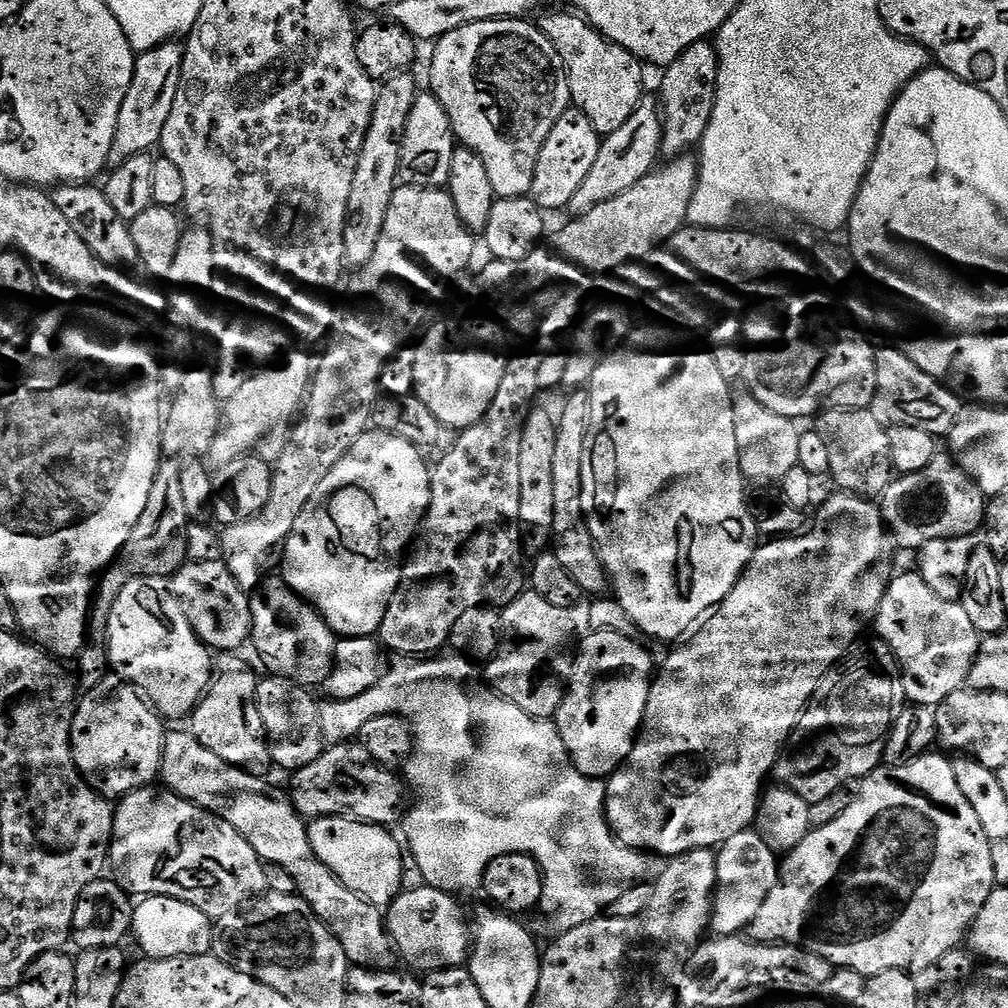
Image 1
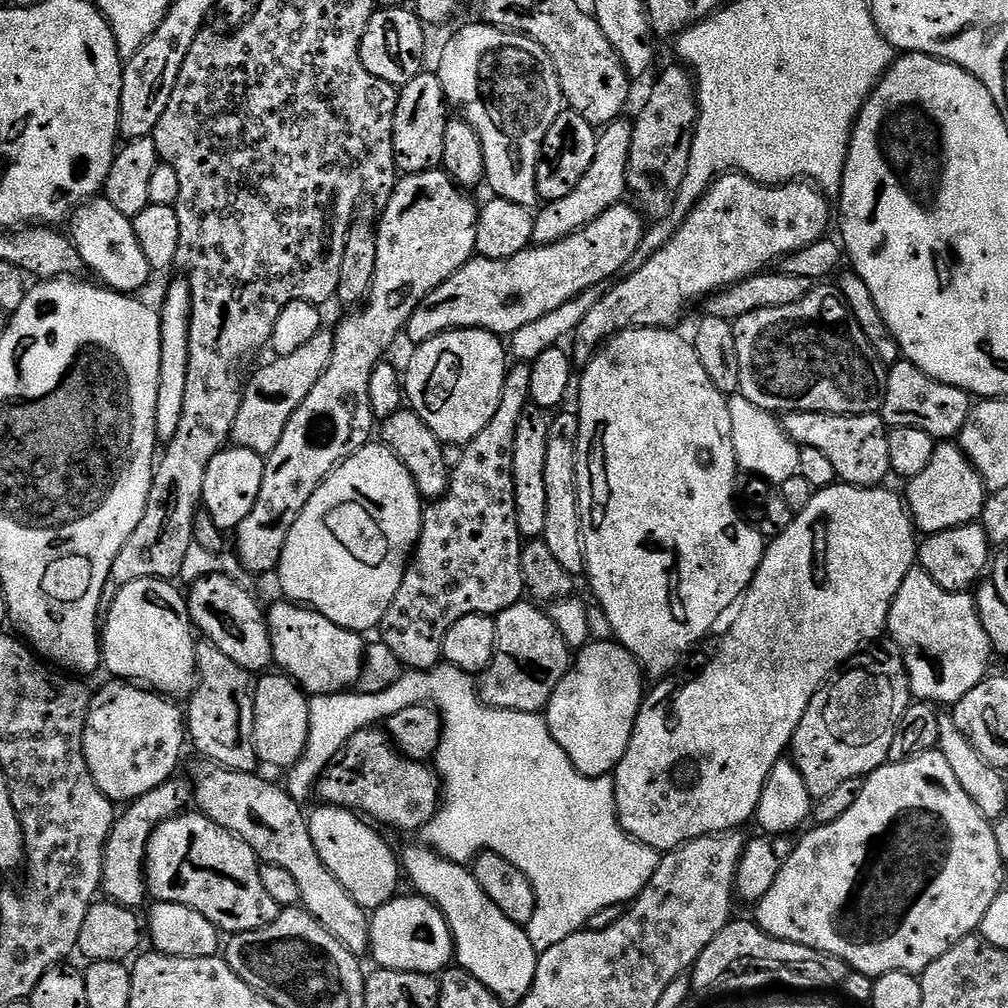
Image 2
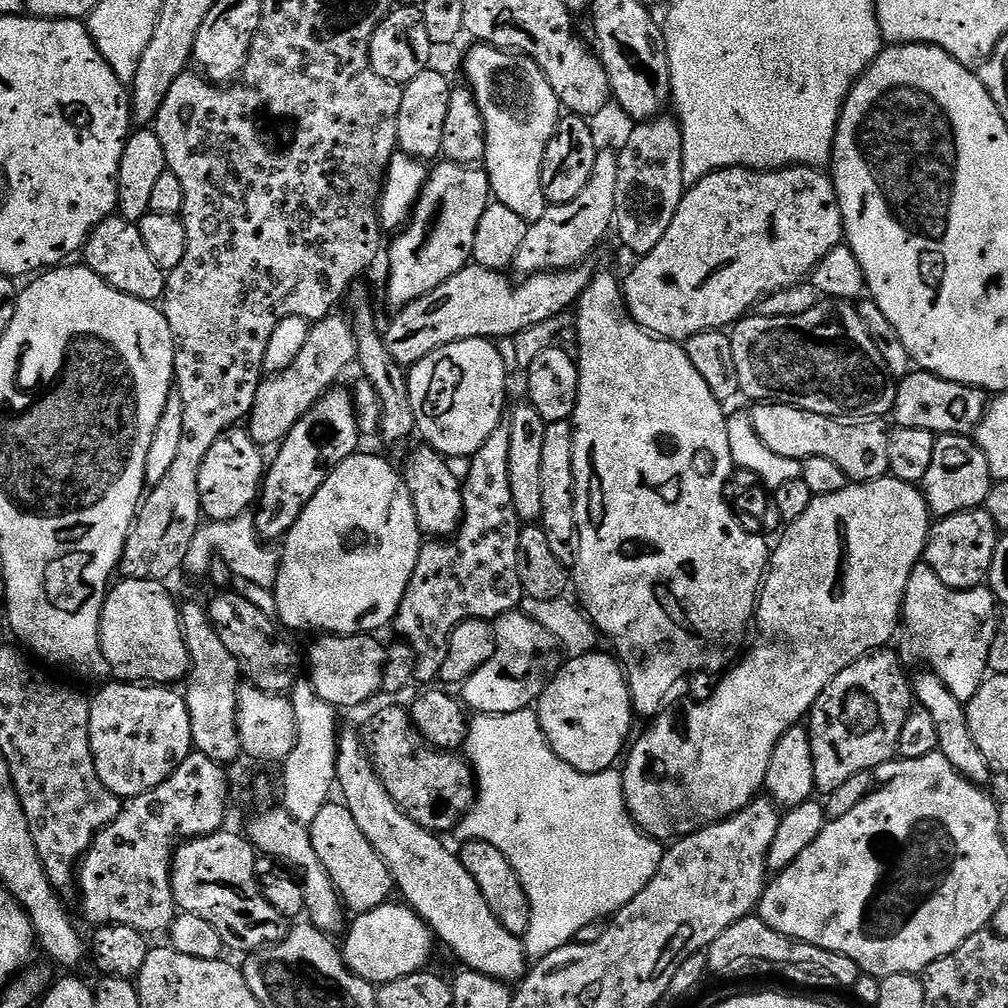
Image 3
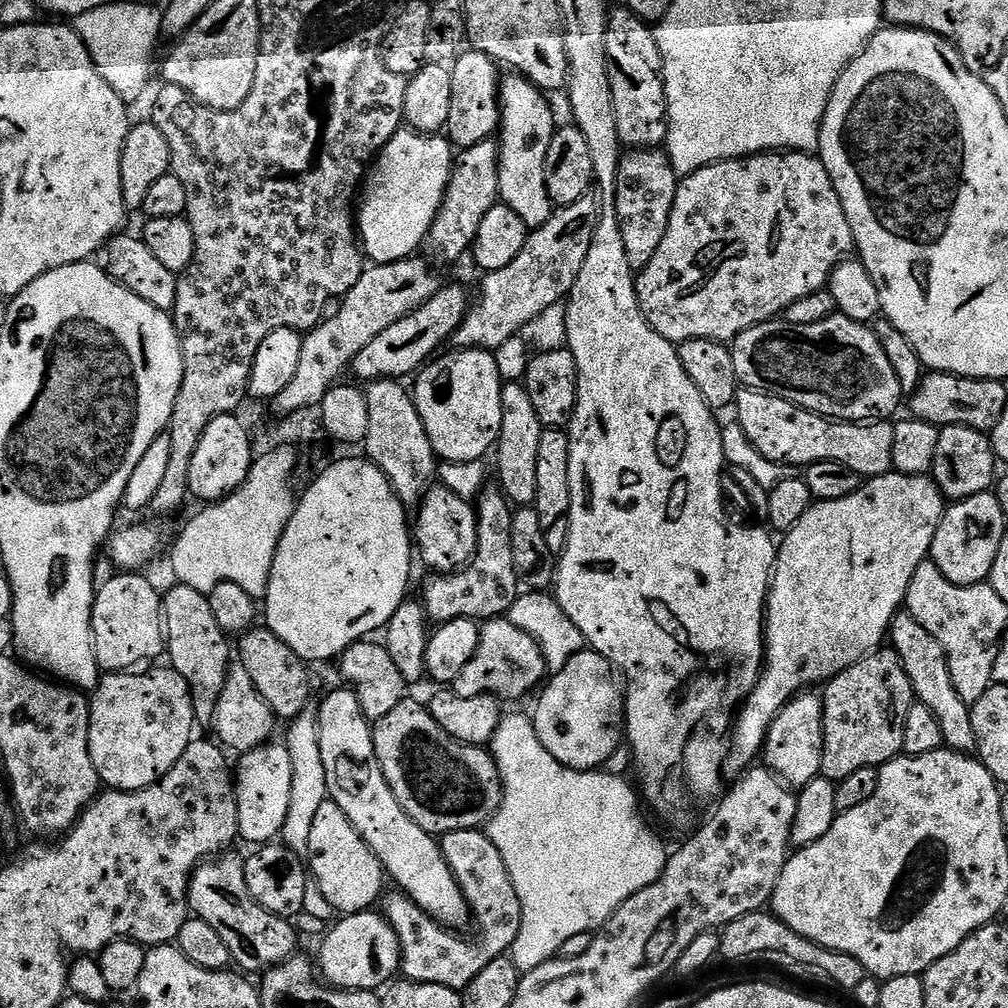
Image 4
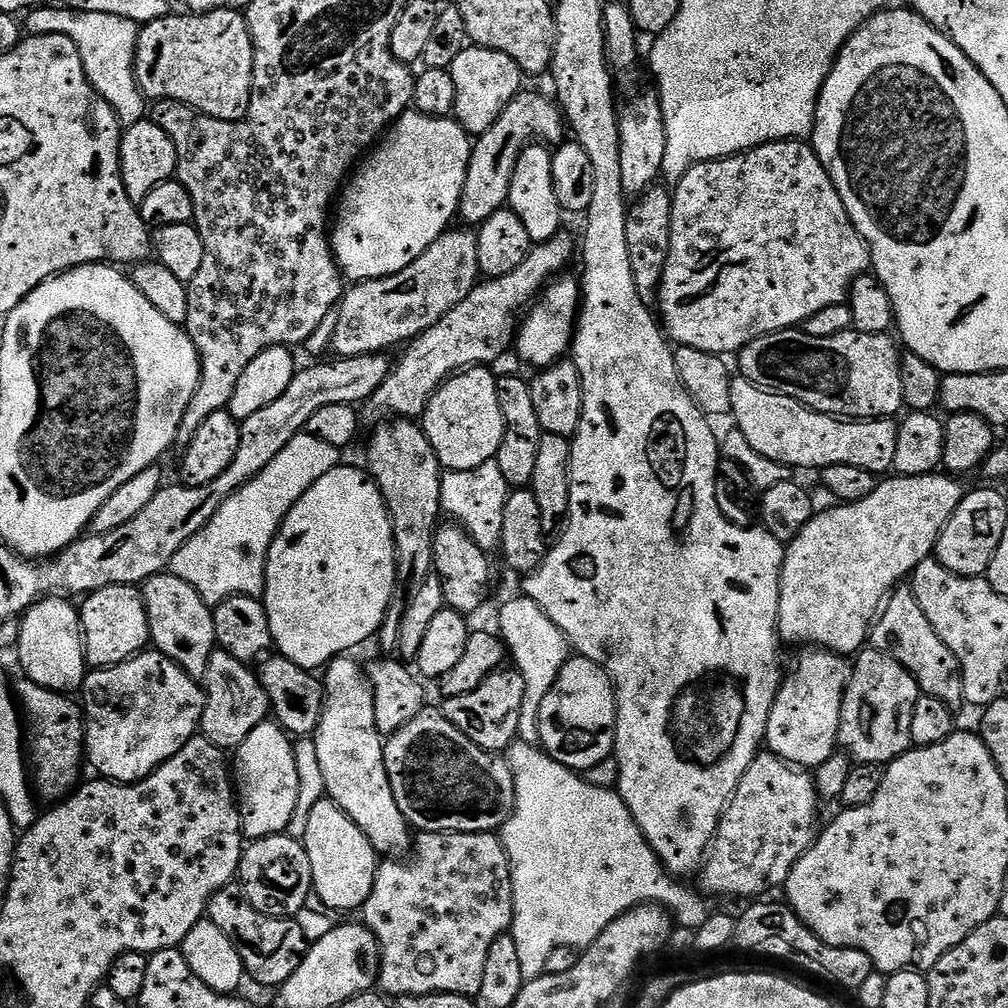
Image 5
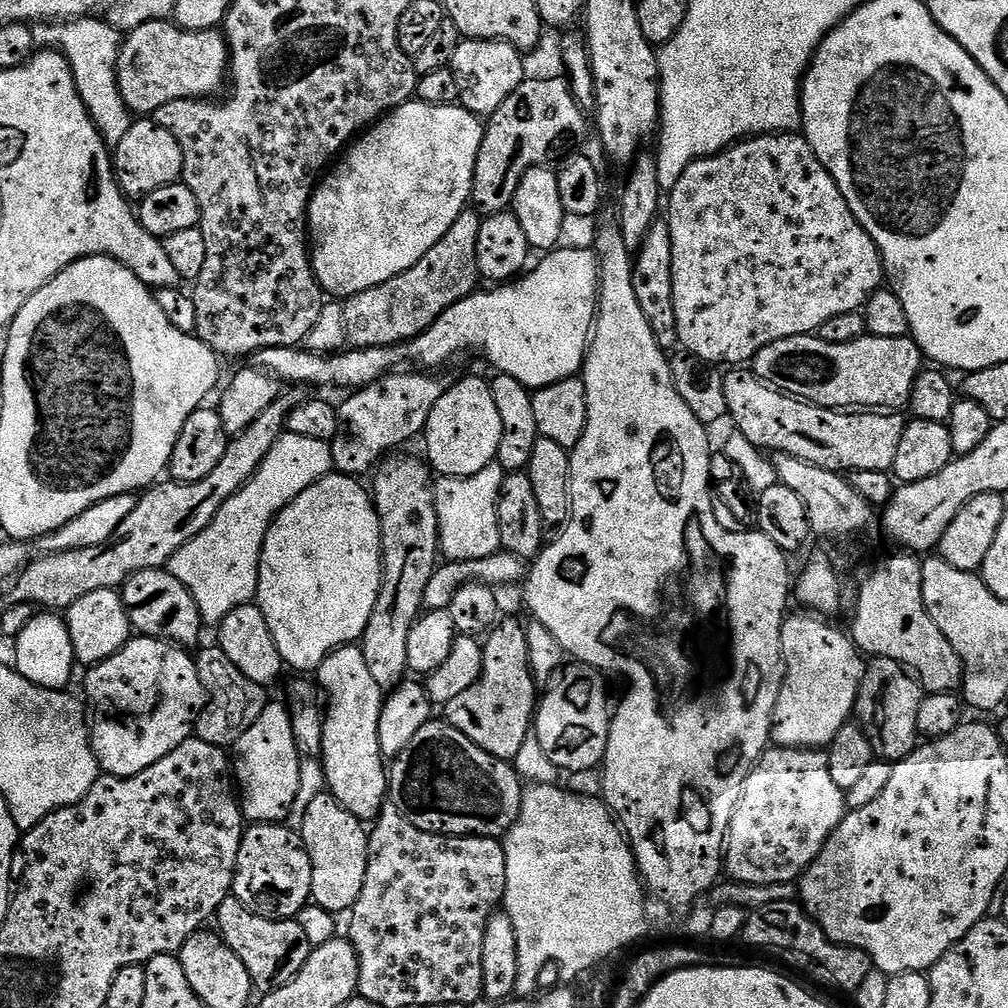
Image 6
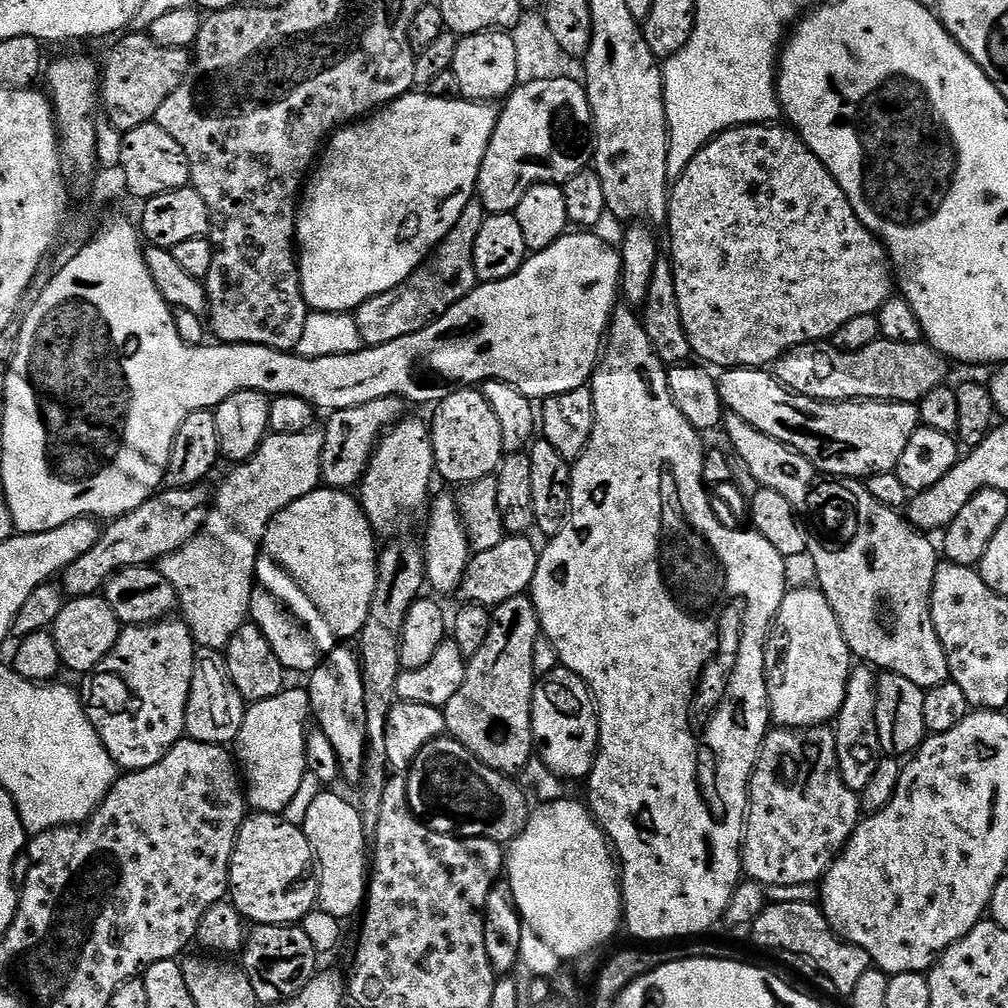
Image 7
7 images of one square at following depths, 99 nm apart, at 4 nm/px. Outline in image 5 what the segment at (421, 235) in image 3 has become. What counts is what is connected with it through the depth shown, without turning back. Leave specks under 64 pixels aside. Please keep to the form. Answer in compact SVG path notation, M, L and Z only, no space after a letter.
M521 90L508 103L506 110L502 110L498 122L494 122L494 126L490 126L490 130L486 130L486 134L479 136L473 143L458 213L459 219L465 225L482 225L486 218L490 218L490 214L507 205L510 182L514 178L514 166L518 166L518 158L524 153L525 148L533 142L556 146L565 139L566 116L559 103L549 96Z

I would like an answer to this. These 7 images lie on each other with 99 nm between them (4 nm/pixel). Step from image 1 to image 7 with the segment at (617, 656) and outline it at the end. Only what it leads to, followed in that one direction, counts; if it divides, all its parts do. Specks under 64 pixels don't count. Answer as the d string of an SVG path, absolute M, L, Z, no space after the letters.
M557 666L537 679L532 695L532 738L539 758L565 781L583 781L592 773L592 764L596 761L596 753L600 746L600 718L596 714L596 701L592 698L587 682L578 678L578 674L574 674L569 668Z

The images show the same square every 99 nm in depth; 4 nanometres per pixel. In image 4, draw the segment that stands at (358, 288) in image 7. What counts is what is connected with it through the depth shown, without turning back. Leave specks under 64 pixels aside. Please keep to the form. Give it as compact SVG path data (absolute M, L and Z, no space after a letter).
M404 126L394 134L394 138L390 138L390 142L386 142L386 146L368 169L362 185L362 195L358 200L358 243L372 264L393 264L407 260L419 244L421 247L427 241L428 231L442 206L452 177L453 163L454 145L440 134L421 134Z

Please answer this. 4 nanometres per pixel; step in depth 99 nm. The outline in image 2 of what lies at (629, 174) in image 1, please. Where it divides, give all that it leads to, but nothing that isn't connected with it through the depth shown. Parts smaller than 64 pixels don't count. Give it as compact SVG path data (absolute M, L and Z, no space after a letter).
M621 118L613 124L607 125L599 133L596 149L594 150L594 162L590 162L590 170L582 174L582 182L566 194L566 198L547 201L535 213L534 230L532 231L532 244L553 244L578 230L585 228L594 218L606 214L610 206L621 203L628 192L628 159L632 146L632 127L627 119Z

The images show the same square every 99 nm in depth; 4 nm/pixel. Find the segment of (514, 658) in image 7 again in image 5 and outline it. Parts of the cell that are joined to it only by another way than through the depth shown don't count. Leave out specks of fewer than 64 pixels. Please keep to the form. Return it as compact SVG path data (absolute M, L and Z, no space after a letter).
M504 666L490 673L474 690L461 696L447 697L443 701L442 711L447 720L454 722L454 726L470 738L470 742L487 752L504 754L517 743L524 694L522 674L515 667Z

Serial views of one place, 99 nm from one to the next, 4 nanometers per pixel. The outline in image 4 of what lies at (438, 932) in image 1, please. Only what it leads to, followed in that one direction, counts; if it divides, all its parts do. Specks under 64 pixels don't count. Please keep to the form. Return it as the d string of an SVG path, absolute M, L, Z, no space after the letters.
M376 910L359 912L337 920L340 921L333 928L331 925L319 941L319 975L337 990L371 992L383 989L400 972L400 943L396 931Z

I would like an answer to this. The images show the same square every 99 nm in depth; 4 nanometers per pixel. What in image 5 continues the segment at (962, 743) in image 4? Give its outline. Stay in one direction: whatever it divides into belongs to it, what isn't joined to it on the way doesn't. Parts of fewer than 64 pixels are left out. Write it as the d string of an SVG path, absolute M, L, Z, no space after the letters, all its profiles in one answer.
M897 587L889 595L873 623L870 644L879 652L891 654L907 672L911 672L923 695L942 698L942 702L953 706L965 703L964 679L958 658L950 646L938 638L934 626L930 626L930 618L922 614L922 606L918 606L918 598L914 598L911 587Z

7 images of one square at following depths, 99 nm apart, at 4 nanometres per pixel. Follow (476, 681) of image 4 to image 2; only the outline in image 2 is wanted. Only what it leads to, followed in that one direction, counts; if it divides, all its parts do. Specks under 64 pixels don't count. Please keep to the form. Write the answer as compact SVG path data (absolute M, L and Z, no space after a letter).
M532 602L510 606L496 613L494 619L496 653L479 681L481 698L492 708L543 713L557 686L572 666L574 656L567 641L559 632L551 615L543 607Z

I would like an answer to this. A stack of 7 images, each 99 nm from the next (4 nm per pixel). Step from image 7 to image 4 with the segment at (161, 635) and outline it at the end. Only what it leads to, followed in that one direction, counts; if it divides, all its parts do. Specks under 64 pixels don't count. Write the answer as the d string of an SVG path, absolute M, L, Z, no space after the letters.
M170 666L141 676L132 670L105 675L90 696L90 758L98 770L101 785L118 792L142 790L158 782L176 765L186 746L194 739L192 727L197 727L190 686L182 674Z

